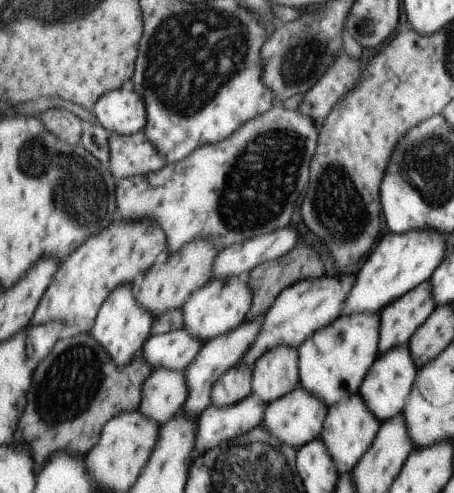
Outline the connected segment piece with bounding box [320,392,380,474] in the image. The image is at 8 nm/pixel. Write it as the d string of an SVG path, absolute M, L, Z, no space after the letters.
M358 392L353 396L349 396L347 400L341 400L339 404L333 404L330 407L320 438L325 442L325 446L329 448L329 454L336 461L336 466L340 474L350 472L353 467L364 456L364 452L368 450L375 441L376 432L380 428L380 423L367 408L365 402L361 400Z

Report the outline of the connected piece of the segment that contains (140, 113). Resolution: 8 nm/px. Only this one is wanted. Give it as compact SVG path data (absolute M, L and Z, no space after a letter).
M131 84L100 98L94 108L94 114L100 124L112 134L131 136L148 126L145 98L137 94Z

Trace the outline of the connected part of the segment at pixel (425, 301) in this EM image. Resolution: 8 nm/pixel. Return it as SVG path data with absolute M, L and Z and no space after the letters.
M429 279L389 303L379 314L381 344L377 344L377 352L383 354L391 348L407 345L435 308Z

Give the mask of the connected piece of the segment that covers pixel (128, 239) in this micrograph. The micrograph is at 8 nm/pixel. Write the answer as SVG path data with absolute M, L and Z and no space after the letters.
M119 222L109 226L101 236L91 236L73 256L62 261L56 278L51 283L37 316L33 316L33 326L47 326L53 320L61 320L71 328L91 331L100 308L104 306L116 288L121 284L137 285L142 277L156 264L168 250L169 240L161 224L129 224Z

